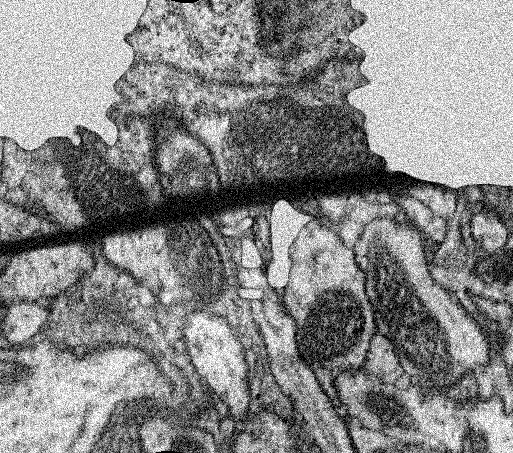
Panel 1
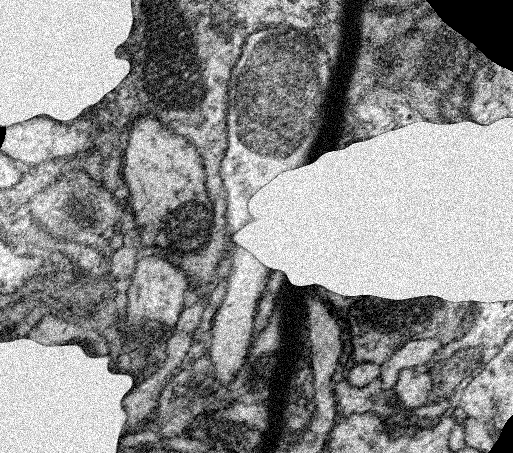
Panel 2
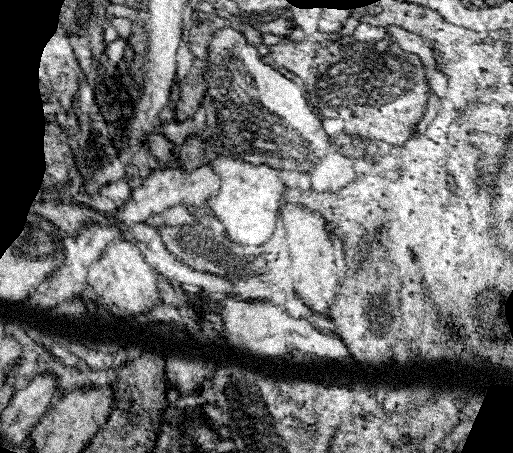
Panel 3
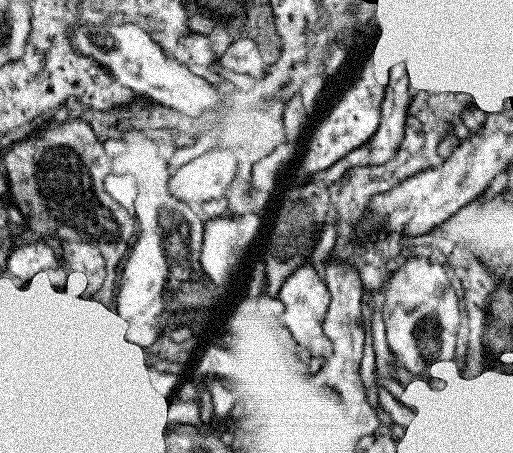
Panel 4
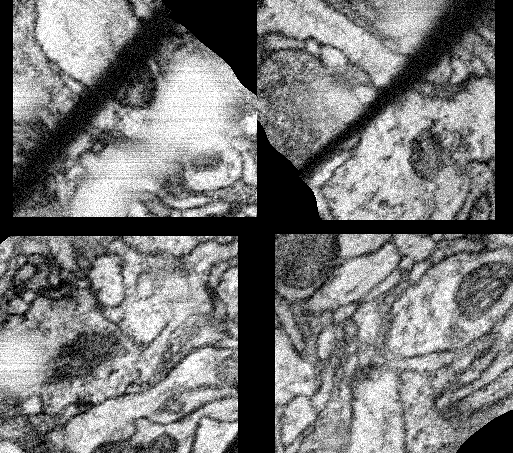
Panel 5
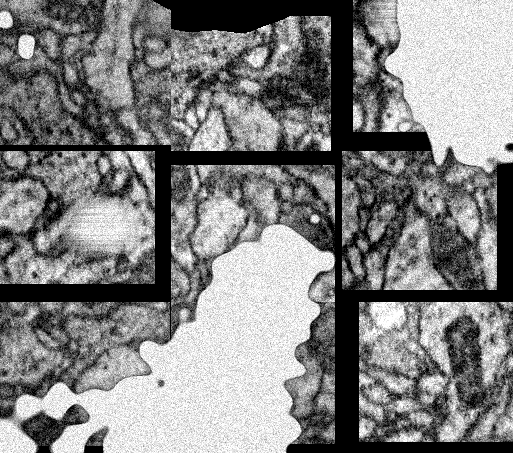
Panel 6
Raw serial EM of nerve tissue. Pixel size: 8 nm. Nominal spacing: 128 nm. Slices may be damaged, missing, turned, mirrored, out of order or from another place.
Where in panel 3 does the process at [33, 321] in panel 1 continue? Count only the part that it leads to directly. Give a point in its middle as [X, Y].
[23, 410]

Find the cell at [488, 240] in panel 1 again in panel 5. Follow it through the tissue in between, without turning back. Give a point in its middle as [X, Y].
[105, 278]

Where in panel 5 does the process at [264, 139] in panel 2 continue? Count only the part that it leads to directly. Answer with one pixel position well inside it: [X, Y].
[404, 181]

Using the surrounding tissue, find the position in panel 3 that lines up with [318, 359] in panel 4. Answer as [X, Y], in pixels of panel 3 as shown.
[85, 271]

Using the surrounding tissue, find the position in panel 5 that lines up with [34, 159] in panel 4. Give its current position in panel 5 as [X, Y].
[47, 340]

